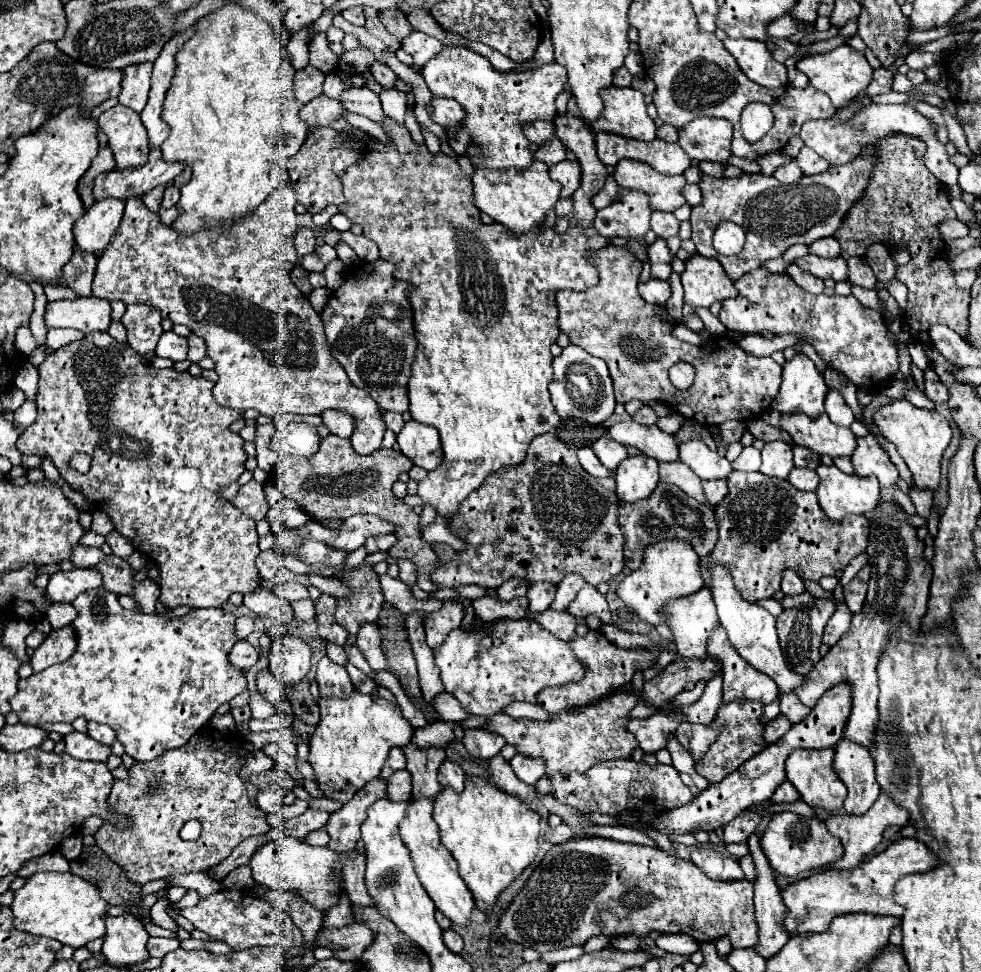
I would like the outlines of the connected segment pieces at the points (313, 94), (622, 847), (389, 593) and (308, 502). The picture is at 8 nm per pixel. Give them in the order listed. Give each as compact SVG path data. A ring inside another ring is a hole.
M305 66L301 70L295 72L293 78L293 92L299 104L307 104L309 100L321 96L321 88L323 88L323 72L319 72L313 66Z
M577 838L577 840L569 840L565 844L553 846L543 860L539 862L539 866L533 870L533 874L529 876L527 884L519 890L519 894L511 900L511 904L505 908L505 912L499 918L499 928L501 934L507 936L511 942L517 942L525 948L533 948L537 952L547 952L547 950L559 950L565 946L583 946L591 936L647 936L649 932L657 930L661 934L675 934L675 932L683 932L689 934L691 938L695 938L695 942L707 942L707 940L717 940L721 936L727 936L733 944L733 948L753 948L757 944L757 924L755 924L755 910L753 910L753 886L747 880L739 880L739 882L723 882L723 880L711 880L709 876L705 876L695 864L685 862L681 858L675 858L659 848L649 848L649 846L639 846L639 844L623 844L623 842L615 842L615 840L605 840L605 838Z
M389 574L381 576L381 590L383 590L385 600L389 604L393 604L397 610L401 610L403 614L409 614L413 610L429 614L429 612L435 612L443 604L441 600L417 600L417 598L413 598L407 584L391 578Z
M329 434L327 438L321 440L319 450L309 458L283 456L273 476L283 496L295 500L301 506L301 510L305 510L313 520L327 522L327 520L347 520L349 516L355 514L375 514L395 524L399 540L389 554L395 558L409 556L409 560L417 564L417 586L425 592L433 592L437 588L431 584L429 576L437 569L437 554L429 544L421 540L419 516L413 512L411 506L407 506L391 492L391 486L397 482L399 474L409 472L411 466L413 462L397 450L381 448L373 454L361 456L353 450L349 440Z

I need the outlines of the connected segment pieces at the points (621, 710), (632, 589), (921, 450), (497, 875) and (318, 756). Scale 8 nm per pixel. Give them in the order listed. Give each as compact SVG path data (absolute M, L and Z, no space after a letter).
M613 690L611 694L599 698L583 708L563 710L553 716L551 722L537 722L527 718L513 718L509 714L497 714L489 718L487 730L497 732L509 744L517 746L517 752L533 758L543 758L547 762L547 772L585 772L593 764L611 758L629 758L637 748L635 736L625 728L629 722L629 712L637 704L637 694Z
M663 540L657 544L651 544L645 548L643 564L641 568L633 570L619 586L617 594L623 598L625 606L633 610L641 620L649 624L663 624L663 616L659 610L663 608L665 602L673 598L683 598L689 594L699 592L705 586L703 576L699 572L699 556L693 550L691 544L685 544L685 540Z
M905 400L889 402L873 412L873 422L879 426L883 436L897 446L899 456L911 470L913 482L917 488L937 488L941 476L941 456L951 440L949 422L937 410L921 410Z
M469 776L463 792L443 788L435 798L433 818L439 826L441 844L457 860L459 876L473 894L475 906L483 912L491 910L497 894L503 892L537 854L537 840L541 836L539 814L485 778Z
M353 690L353 694L349 698L319 698L317 700L319 708L321 708L321 722L317 724L311 740L309 740L309 758L307 762L313 766L315 770L315 782L319 786L319 790L325 794L325 798L337 800L341 804L347 804L353 794L357 790L361 790L367 782L371 782L373 778L379 776L387 754L393 746L407 746L411 742L413 736L413 726L401 716L399 708L393 702L387 702L383 698L379 698L379 702L371 700L371 694L361 694L357 690Z

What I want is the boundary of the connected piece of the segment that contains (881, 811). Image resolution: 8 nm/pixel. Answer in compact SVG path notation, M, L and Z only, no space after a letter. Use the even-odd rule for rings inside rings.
M879 796L873 804L873 808L869 808L869 812L861 814L861 816L853 816L853 814L835 814L827 820L827 828L831 830L831 834L835 834L845 848L845 854L841 860L835 862L837 870L849 870L853 866L857 866L883 838L885 828L889 826L905 826L909 822L909 814L903 808L897 808L897 804L893 800L889 800L887 796Z

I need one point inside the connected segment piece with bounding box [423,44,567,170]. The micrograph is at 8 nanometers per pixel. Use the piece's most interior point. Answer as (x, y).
(498, 105)

